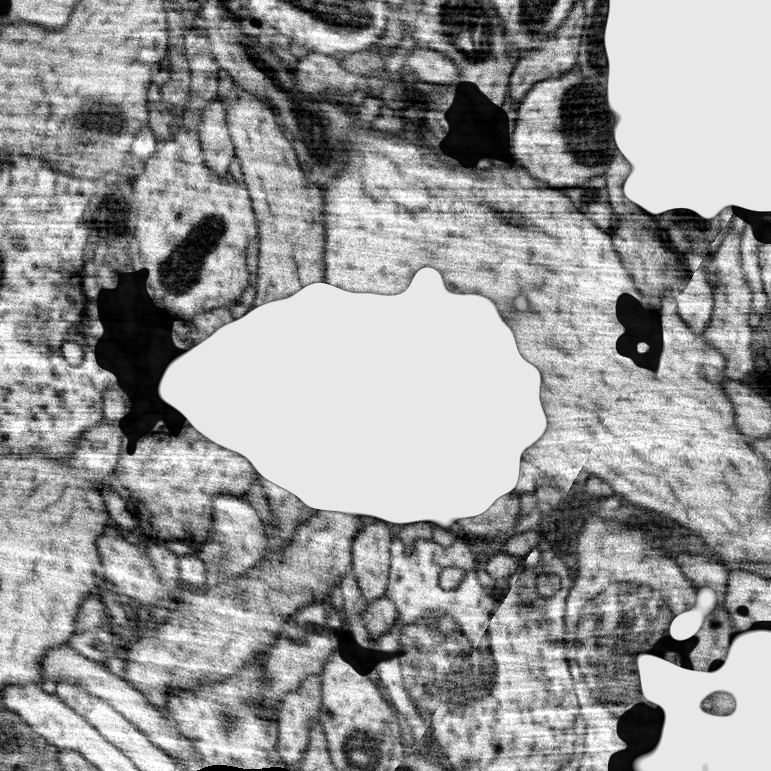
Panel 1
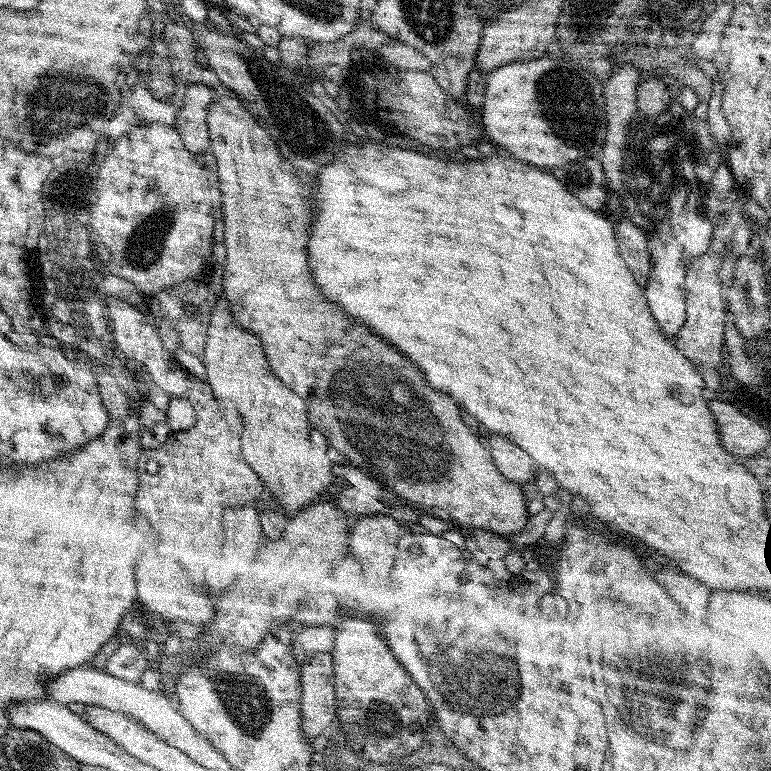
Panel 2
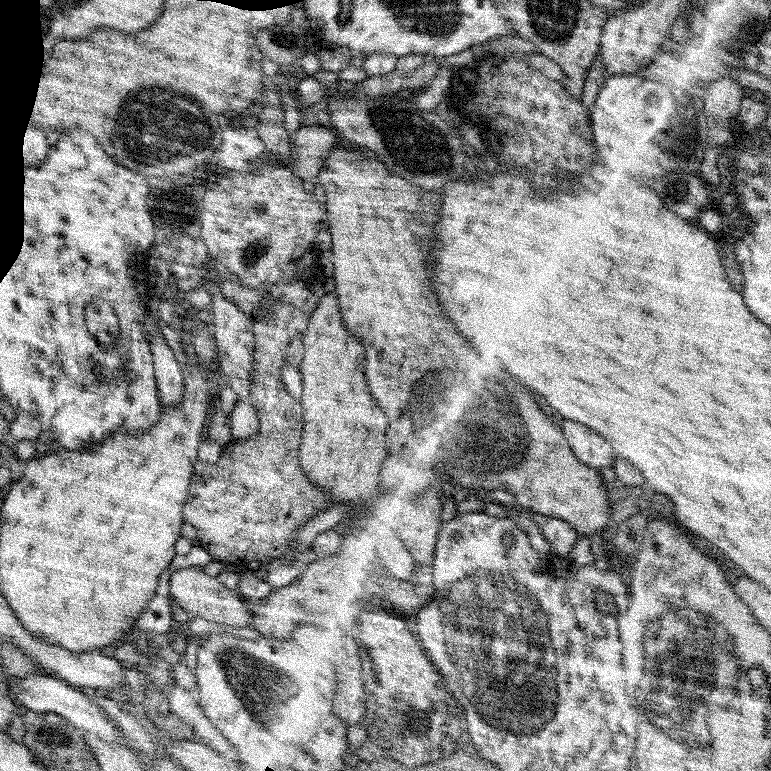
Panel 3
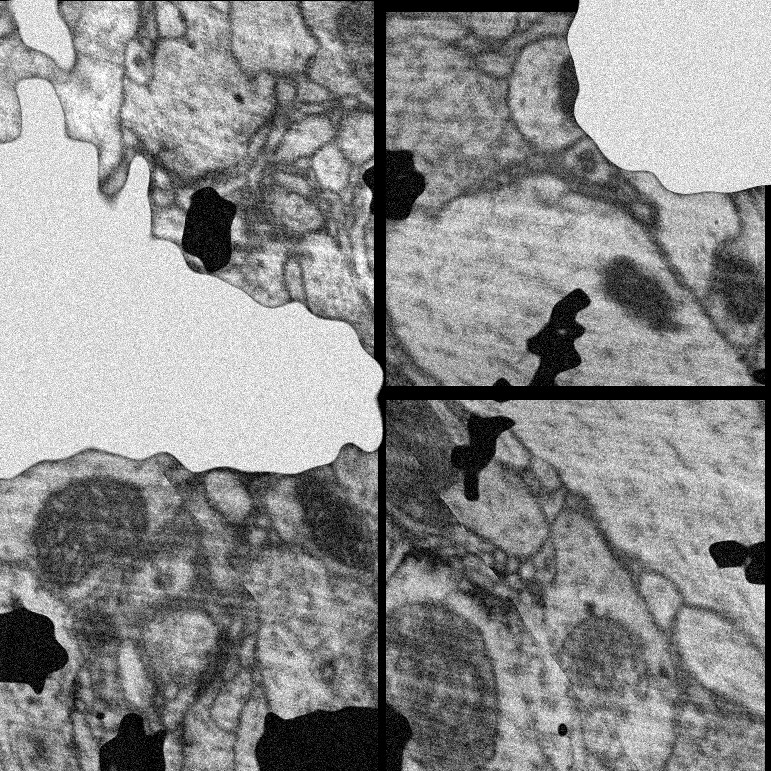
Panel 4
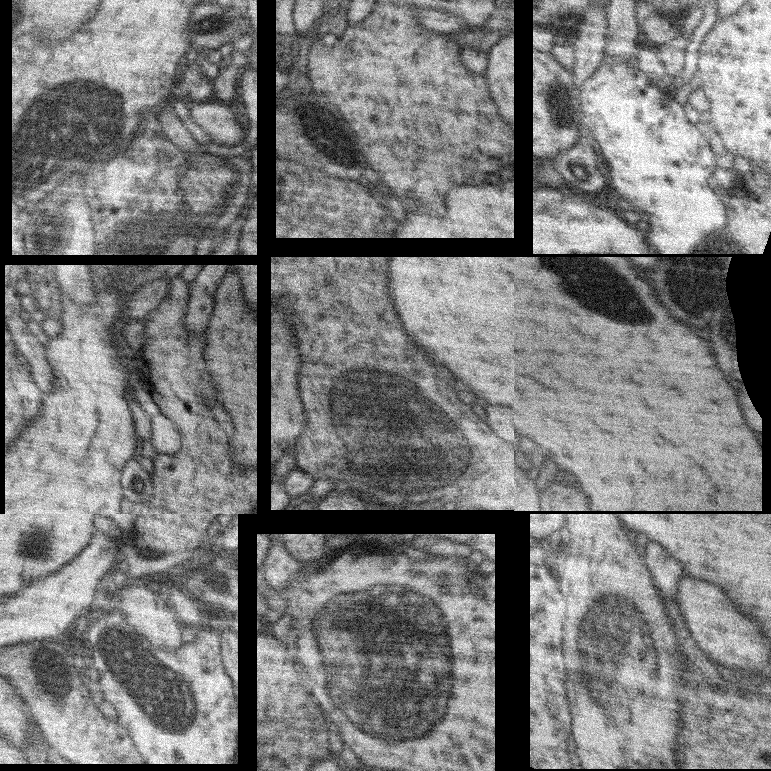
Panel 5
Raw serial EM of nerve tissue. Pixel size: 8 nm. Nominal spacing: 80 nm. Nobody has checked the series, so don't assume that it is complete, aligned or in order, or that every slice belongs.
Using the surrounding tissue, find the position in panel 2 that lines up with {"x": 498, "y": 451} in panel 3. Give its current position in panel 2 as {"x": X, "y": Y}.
{"x": 428, "y": 467}

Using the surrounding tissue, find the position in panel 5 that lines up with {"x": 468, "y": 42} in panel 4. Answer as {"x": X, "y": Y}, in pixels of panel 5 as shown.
{"x": 440, "y": 34}

